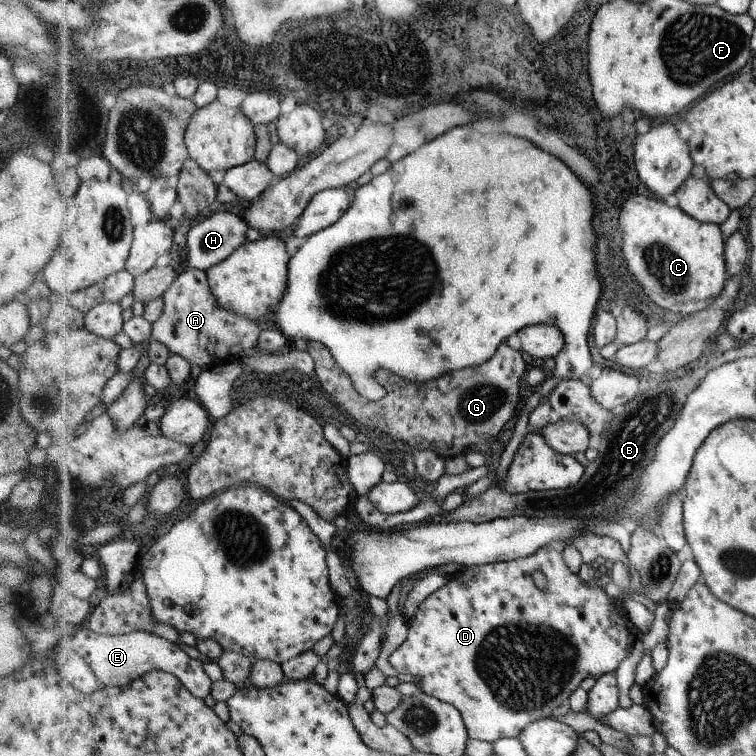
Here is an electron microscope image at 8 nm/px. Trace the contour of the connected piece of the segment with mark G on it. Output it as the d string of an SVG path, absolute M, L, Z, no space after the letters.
M308 341L307 351L314 359L313 372L316 373L318 386L354 420L368 428L378 428L395 442L406 442L410 448L435 451L444 460L462 454L476 442L490 443L500 434L504 424L514 416L520 376L526 372L522 354L505 343L496 350L495 357L484 362L484 365L448 372L434 378L436 382L410 384L388 370L376 370L374 377L387 392L384 398L371 402L356 392L350 374L340 370L336 358L326 346Z

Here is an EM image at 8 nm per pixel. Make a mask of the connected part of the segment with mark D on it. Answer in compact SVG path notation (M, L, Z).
M544 546L544 548L540 548L540 552L536 550L536 554L532 554L528 558L518 558L518 560L476 567L462 566L453 576L447 577L450 581L448 584L438 588L436 592L432 592L421 602L416 614L407 620L408 638L387 657L388 663L396 672L403 672L418 678L418 682L415 684L422 690L423 694L438 698L441 702L452 704L463 716L469 738L494 743L505 737L518 737L532 722L540 721L544 716L550 717L552 712L556 708L560 708L560 704L564 700L568 700L568 696L575 693L589 677L597 678L607 673L615 673L622 665L624 658L631 654L639 630L626 616L623 606L618 608L616 601L608 596L606 591L602 590L602 586L599 585L601 577L594 581L583 582L577 574L572 574L570 568L564 562L560 550L557 546Z

